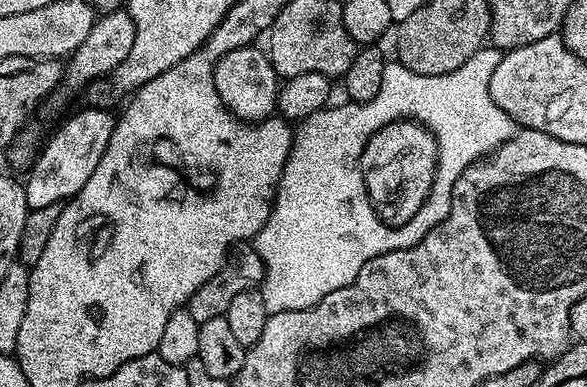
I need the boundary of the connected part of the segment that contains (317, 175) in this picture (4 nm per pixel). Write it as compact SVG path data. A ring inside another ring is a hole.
M483 45L476 53L472 53L472 57L468 57L468 61L464 61L464 65L460 65L460 69L443 75L412 73L412 69L408 69L403 63L390 61L384 69L384 81L380 81L380 93L376 93L372 101L342 101L339 107L327 106L297 124L294 144L282 170L270 216L252 240L252 247L255 247L253 250L256 255L258 250L258 255L266 266L266 276L262 279L260 290L270 315L315 307L321 299L328 297L328 293L344 289L344 285L354 280L362 266L372 261L372 257L414 247L430 230L440 225L444 217L448 217L452 209L452 189L456 189L460 173L464 173L464 169L468 169L479 159L487 158L516 134L514 120L490 96L492 73L499 58L497 47ZM396 119L412 119L425 123L438 146L436 177L432 181L430 196L426 198L424 205L420 205L416 217L412 217L403 227L389 227L374 212L366 195L361 168L362 154L372 133L379 131L387 121Z

